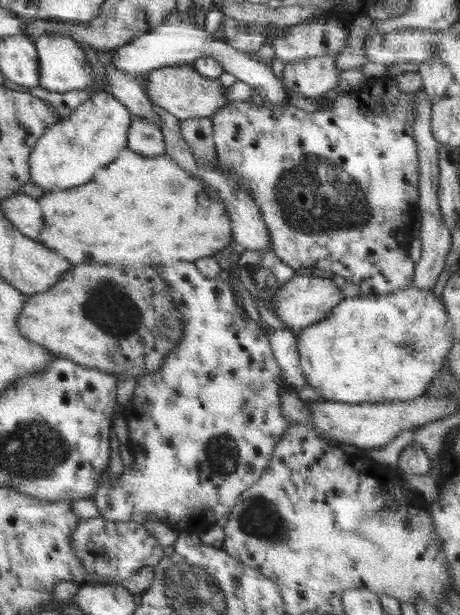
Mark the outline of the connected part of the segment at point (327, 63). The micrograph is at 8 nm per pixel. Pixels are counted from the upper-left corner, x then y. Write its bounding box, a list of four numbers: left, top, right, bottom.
[283,56,338,103]

